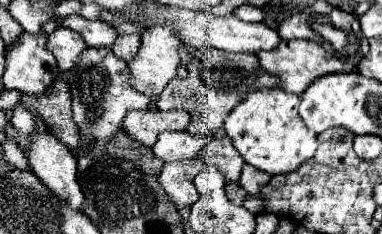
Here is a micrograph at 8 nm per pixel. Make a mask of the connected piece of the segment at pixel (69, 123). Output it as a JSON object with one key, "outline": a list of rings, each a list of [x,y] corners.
{"outline":[[[55,79],[43,95],[23,95],[21,99],[27,107],[33,107],[41,115],[47,129],[61,143],[65,143],[71,151],[79,147],[79,129],[71,115],[71,93],[65,81]]]}

